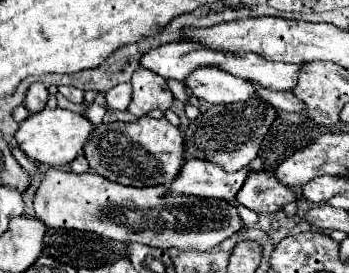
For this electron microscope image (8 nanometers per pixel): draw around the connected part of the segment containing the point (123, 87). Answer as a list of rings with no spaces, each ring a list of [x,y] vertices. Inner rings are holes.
[[[121,83],[121,85],[115,85],[113,89],[109,89],[105,93],[105,101],[107,101],[107,107],[113,109],[113,111],[125,111],[129,101],[131,101],[131,83]]]

